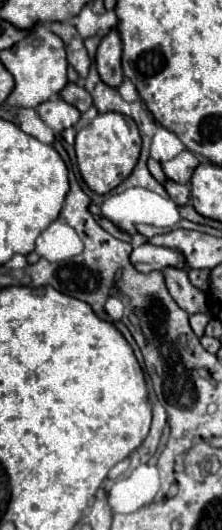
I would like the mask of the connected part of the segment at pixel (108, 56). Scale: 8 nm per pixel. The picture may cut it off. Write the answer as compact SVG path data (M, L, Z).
M111 29L103 39L97 49L97 59L95 59L99 77L105 85L117 89L123 83L123 71L121 71L121 37L117 29Z

